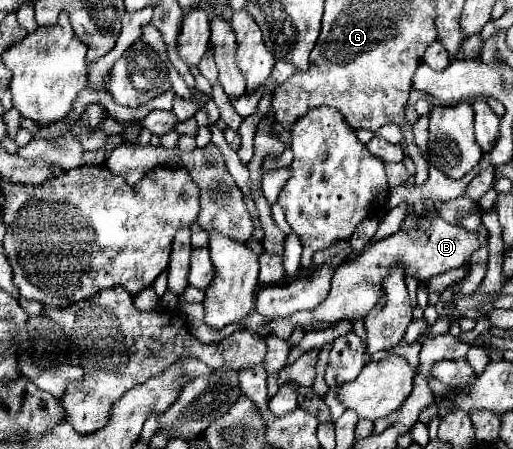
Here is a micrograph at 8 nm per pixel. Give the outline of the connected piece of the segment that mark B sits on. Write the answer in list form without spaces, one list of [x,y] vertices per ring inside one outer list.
[[[438,218],[432,222],[430,228],[402,228],[384,240],[372,242],[354,260],[336,268],[332,276],[330,294],[318,308],[314,308],[312,320],[334,322],[334,320],[352,318],[356,314],[366,316],[382,296],[382,290],[384,290],[382,282],[392,268],[402,268],[406,278],[410,276],[410,278],[416,278],[418,282],[424,282],[430,276],[442,274],[452,268],[460,268],[472,256],[472,252],[486,242],[486,234],[488,232],[484,226],[480,226],[478,232],[468,232],[464,228],[452,226],[442,218]]]

